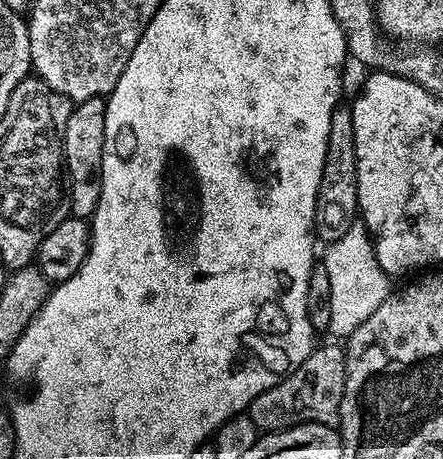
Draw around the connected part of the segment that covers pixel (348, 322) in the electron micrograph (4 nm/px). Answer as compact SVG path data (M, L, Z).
M360 222L355 224L338 241L329 243L322 265L328 272L331 285L331 319L329 333L344 340L368 317L372 316L390 293L389 277L383 273L375 259L373 241Z

